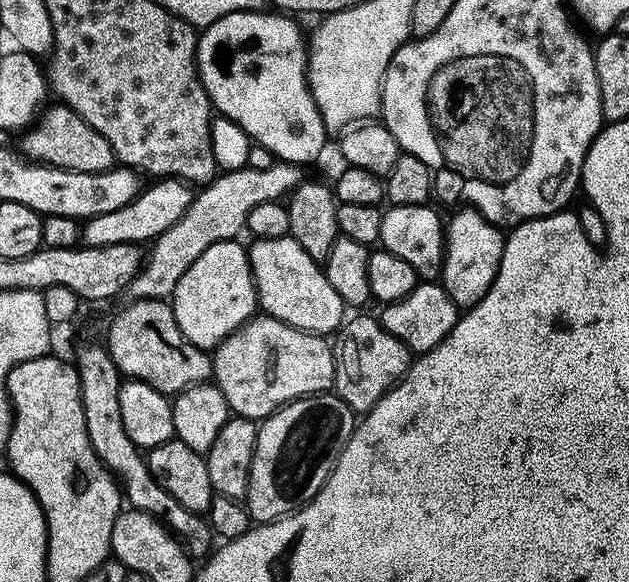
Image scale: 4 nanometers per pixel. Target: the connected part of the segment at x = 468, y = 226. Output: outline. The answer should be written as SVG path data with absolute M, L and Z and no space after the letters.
M464 208L461 211L453 216L452 222L450 218L446 226L442 285L450 300L454 300L461 311L467 312L490 292L500 271L506 238L501 227L492 225L475 210Z

